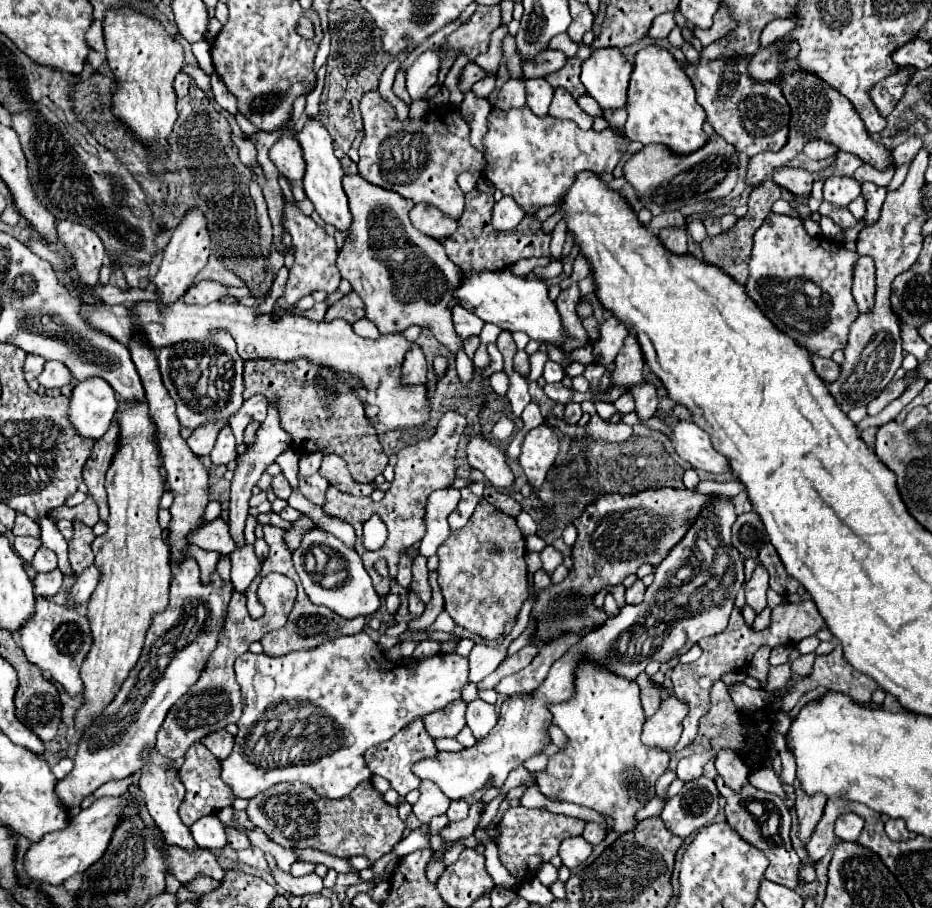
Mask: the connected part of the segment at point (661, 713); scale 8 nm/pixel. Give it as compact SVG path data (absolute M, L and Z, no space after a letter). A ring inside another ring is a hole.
M674 696L662 700L658 712L644 722L642 742L646 748L660 748L664 752L672 752L682 734L682 720L688 714L684 702Z

